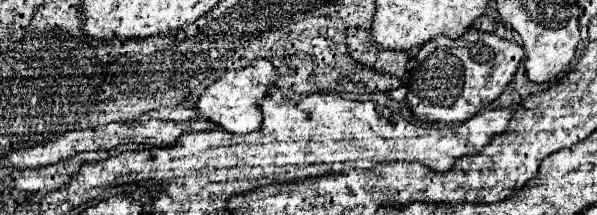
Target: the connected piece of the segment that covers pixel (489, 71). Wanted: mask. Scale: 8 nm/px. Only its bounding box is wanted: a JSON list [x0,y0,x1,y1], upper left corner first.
[407,29,525,123]

